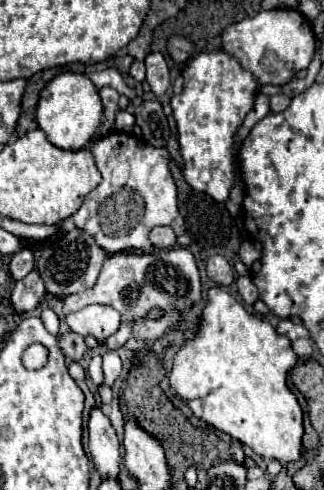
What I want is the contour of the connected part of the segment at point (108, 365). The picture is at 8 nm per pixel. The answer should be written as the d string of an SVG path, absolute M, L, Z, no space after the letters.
M105 352L103 354L103 382L107 386L113 386L119 374L121 374L121 358L117 356L117 352Z

